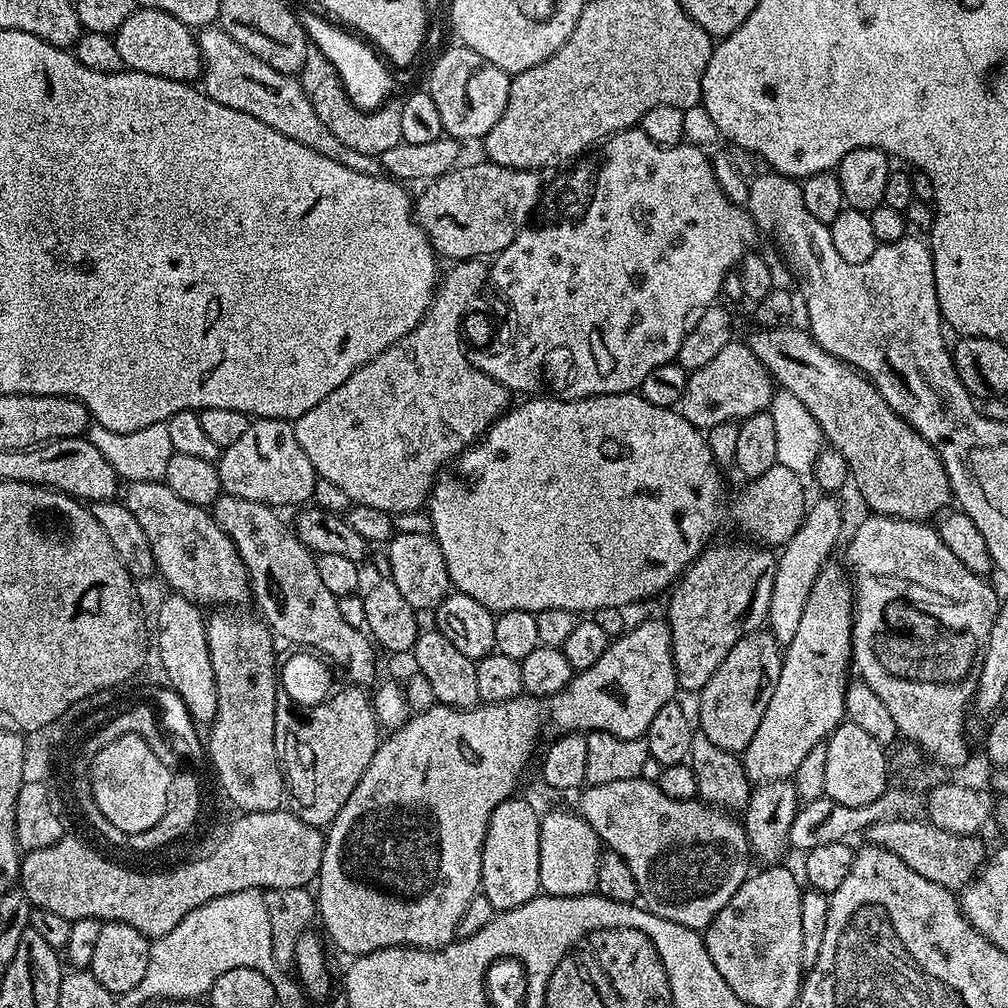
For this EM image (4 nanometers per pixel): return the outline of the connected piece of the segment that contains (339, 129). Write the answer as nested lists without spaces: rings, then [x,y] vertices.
[[[337,75],[325,79],[310,95],[314,114],[318,114],[318,118],[322,118],[324,125],[333,132],[334,138],[338,138],[338,142],[346,142],[350,150],[358,150],[361,154],[379,158],[382,154],[386,154],[386,150],[391,150],[393,146],[400,144],[402,110],[399,103],[385,102],[372,111],[359,109],[350,100],[350,96]]]

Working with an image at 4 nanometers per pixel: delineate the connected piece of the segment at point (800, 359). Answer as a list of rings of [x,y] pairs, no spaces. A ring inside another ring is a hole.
[[[757,327],[756,333],[747,337],[748,349],[764,363],[764,369],[781,389],[794,394],[810,410],[821,427],[823,439],[831,447],[842,450],[842,458],[846,458],[848,463],[851,483],[856,483],[861,498],[872,507],[871,511],[877,516],[893,516],[896,520],[928,522],[939,517],[953,503],[954,497],[948,475],[934,446],[930,446],[930,442],[926,442],[926,438],[922,438],[922,434],[910,427],[897,412],[890,410],[886,398],[882,398],[876,385],[867,376],[834,354],[822,350],[811,332],[803,327],[792,327]]]

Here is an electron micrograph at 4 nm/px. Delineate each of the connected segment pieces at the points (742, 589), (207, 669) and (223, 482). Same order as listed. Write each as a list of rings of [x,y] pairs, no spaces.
[[[724,544],[721,548],[705,547],[700,557],[696,559],[691,566],[686,569],[684,575],[676,581],[671,589],[672,597],[668,600],[668,616],[666,615],[666,623],[670,630],[670,638],[672,639],[672,661],[674,662],[674,670],[676,671],[676,682],[681,689],[684,688],[692,694],[699,693],[700,689],[706,686],[706,682],[710,682],[710,678],[714,678],[714,670],[718,670],[718,666],[722,666],[722,658],[726,658],[726,654],[730,654],[730,650],[737,642],[743,638],[747,632],[755,632],[768,619],[768,607],[770,606],[770,590],[774,590],[774,570],[776,569],[775,551],[769,550],[764,546],[752,546],[756,548],[735,548],[732,544]]]
[[[168,594],[156,612],[154,628],[154,652],[160,655],[160,664],[168,675],[167,683],[182,698],[197,725],[211,725],[216,717],[218,698],[214,682],[214,668],[210,666],[208,643],[206,642],[206,616],[201,605],[184,596]]]
[[[253,419],[246,434],[242,434],[242,438],[234,442],[234,446],[221,451],[218,467],[220,486],[227,495],[266,504],[277,510],[285,510],[284,508],[290,507],[291,504],[307,505],[312,500],[318,479],[314,466],[310,466],[310,458],[306,458],[306,450],[298,446],[298,438],[294,434],[292,424],[286,420]]]

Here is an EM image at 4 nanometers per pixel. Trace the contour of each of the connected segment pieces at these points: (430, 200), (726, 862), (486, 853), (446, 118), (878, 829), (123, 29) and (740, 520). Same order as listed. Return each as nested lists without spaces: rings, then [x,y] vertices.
[[[491,162],[484,164],[461,163],[437,180],[431,181],[428,188],[414,200],[414,219],[428,237],[437,257],[448,259],[448,262],[458,260],[475,260],[477,258],[492,258],[496,253],[506,250],[510,242],[520,233],[521,228],[529,223],[530,217],[537,211],[542,195],[541,173],[530,168],[507,168]]]
[[[648,778],[593,784],[585,787],[579,793],[579,796],[580,808],[578,807],[578,815],[586,822],[590,822],[594,834],[598,834],[600,843],[605,849],[617,852],[626,862],[626,866],[630,866],[630,874],[634,874],[634,882],[638,882],[638,890],[640,891],[639,899],[642,901],[643,907],[647,908],[649,912],[652,912],[658,918],[666,918],[670,922],[678,922],[687,928],[703,930],[707,928],[708,923],[718,914],[718,910],[722,910],[722,906],[726,906],[726,902],[730,902],[730,898],[734,898],[738,886],[742,886],[742,882],[747,880],[750,875],[748,860],[750,861],[750,857],[752,856],[752,847],[748,845],[748,835],[744,832],[743,823],[735,815],[714,808],[711,804],[705,804],[699,798],[691,800],[670,798],[666,794],[662,794],[662,790],[658,785]]]
[[[509,798],[503,800],[490,814],[490,822],[482,850],[482,878],[480,886],[482,895],[488,899],[493,910],[505,912],[511,908],[530,902],[541,891],[538,874],[538,846],[540,845],[540,816],[524,800]]]
[[[463,46],[448,48],[432,64],[432,73],[428,76],[426,91],[430,98],[434,98],[434,106],[438,106],[438,115],[442,117],[442,126],[447,135],[461,142],[467,140],[483,141],[490,130],[494,130],[494,122],[502,118],[502,110],[506,110],[506,102],[510,98],[510,86],[512,85],[512,76],[494,66],[494,62],[486,62],[482,54],[474,54],[474,50]]]
[[[924,818],[916,821],[874,822],[874,826],[870,826],[866,833],[867,843],[898,854],[898,858],[902,858],[902,862],[906,862],[910,870],[922,874],[922,878],[930,878],[930,882],[938,882],[938,886],[954,893],[967,888],[968,883],[986,863],[986,851],[984,852],[984,844],[980,839],[979,835],[967,836],[942,830],[929,824]]]
[[[137,7],[114,33],[125,69],[167,80],[196,82],[202,76],[200,41],[188,25],[157,8]]]
[[[776,463],[766,474],[757,477],[748,489],[736,500],[736,524],[744,532],[753,536],[753,541],[764,546],[782,546],[802,526],[806,503],[804,504],[804,484],[801,477],[792,470]]]

